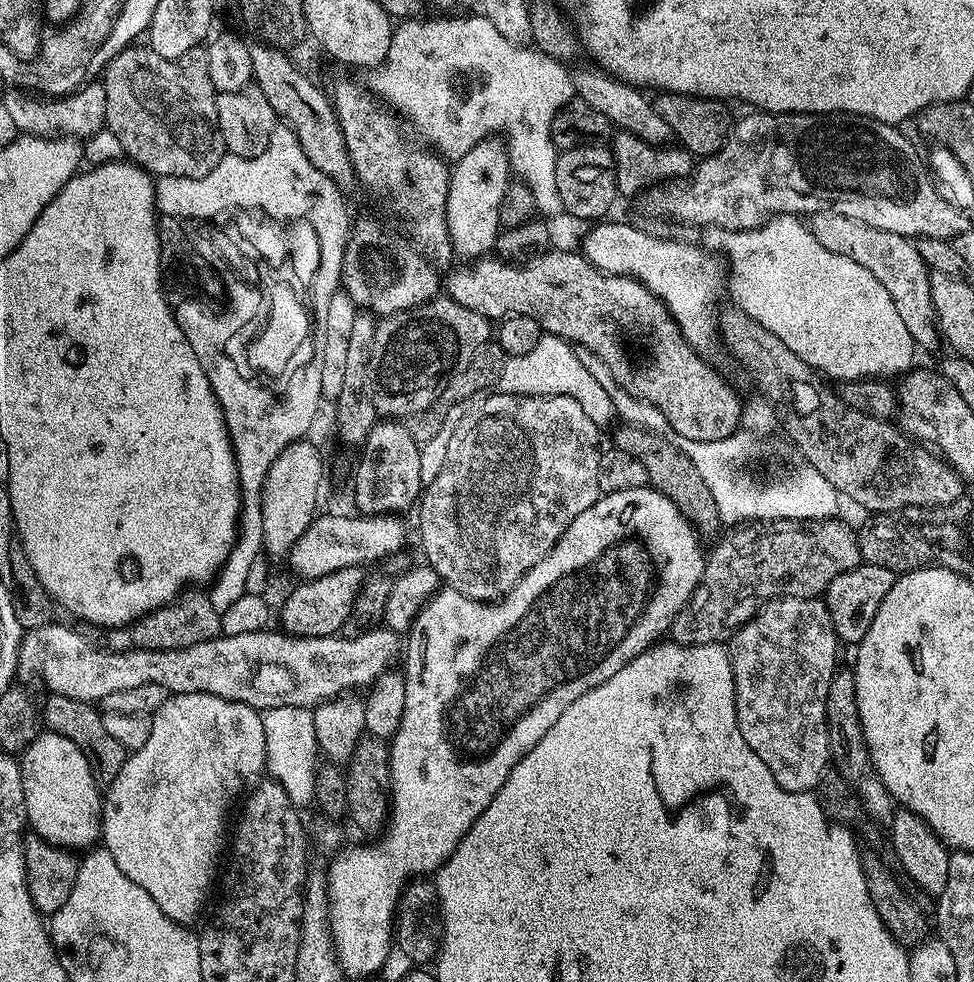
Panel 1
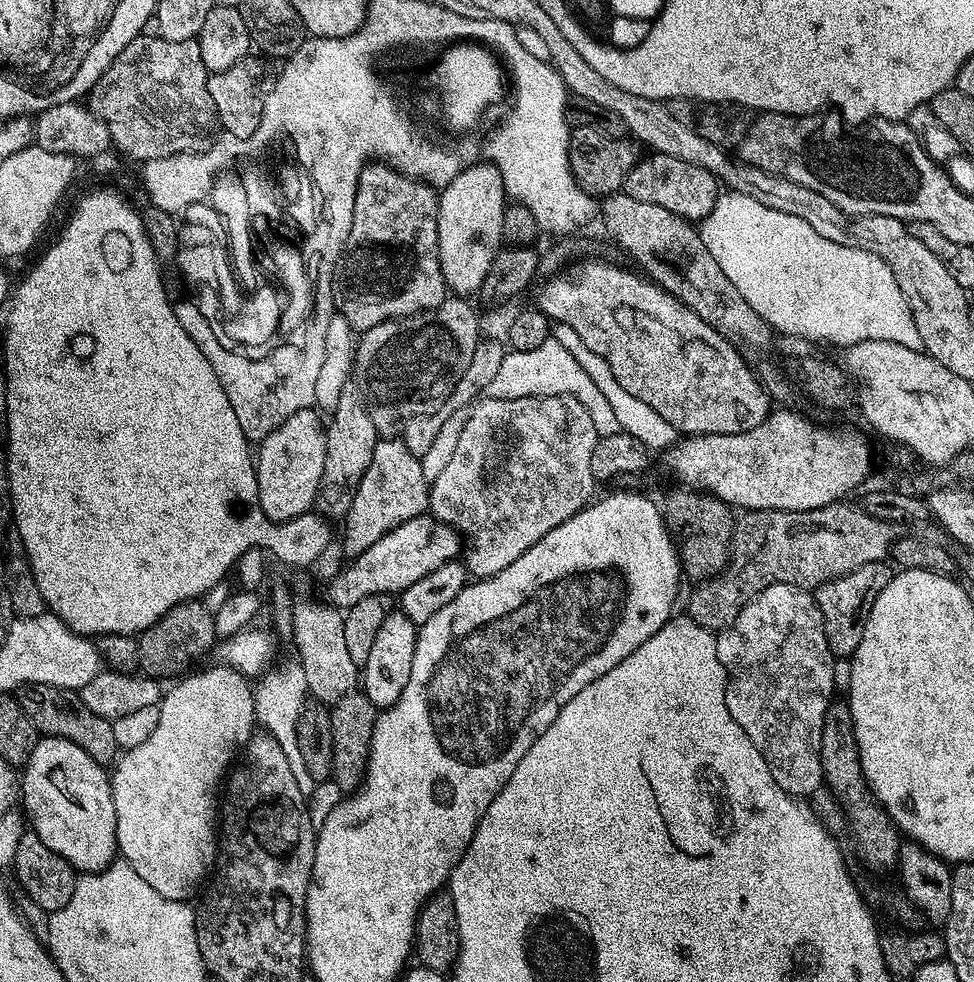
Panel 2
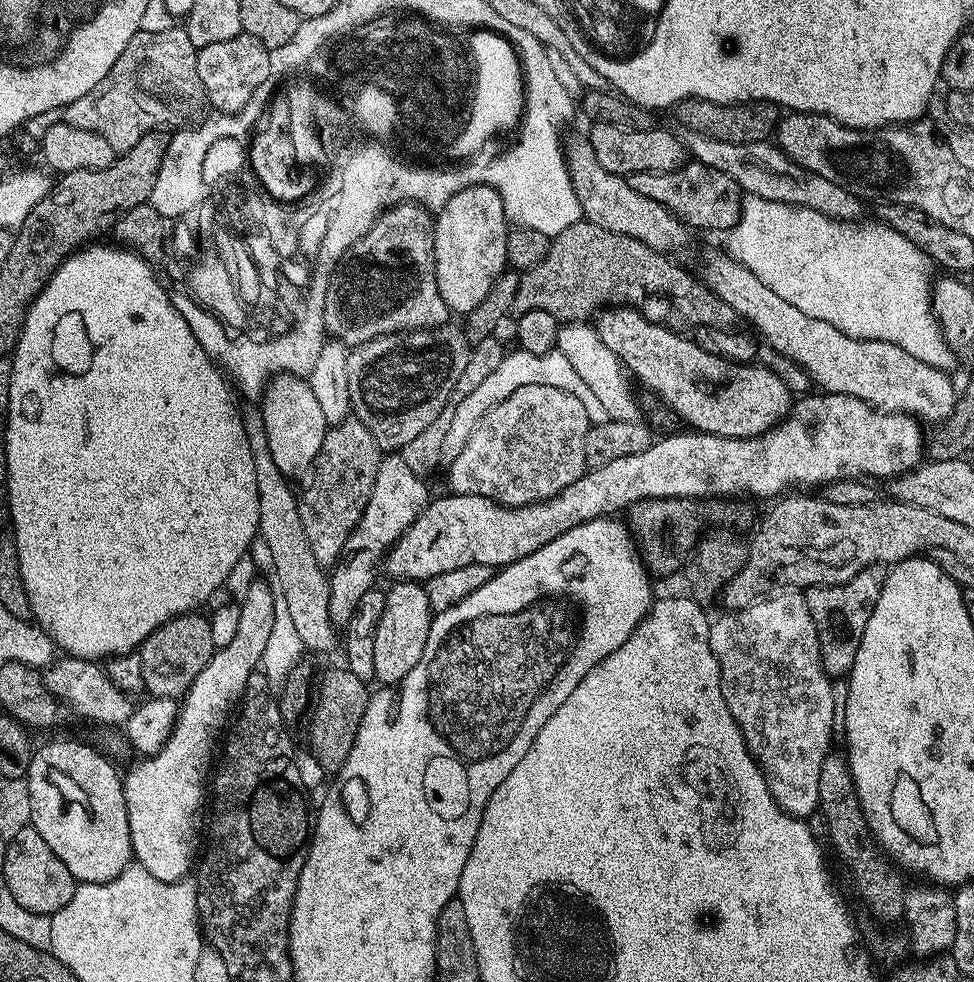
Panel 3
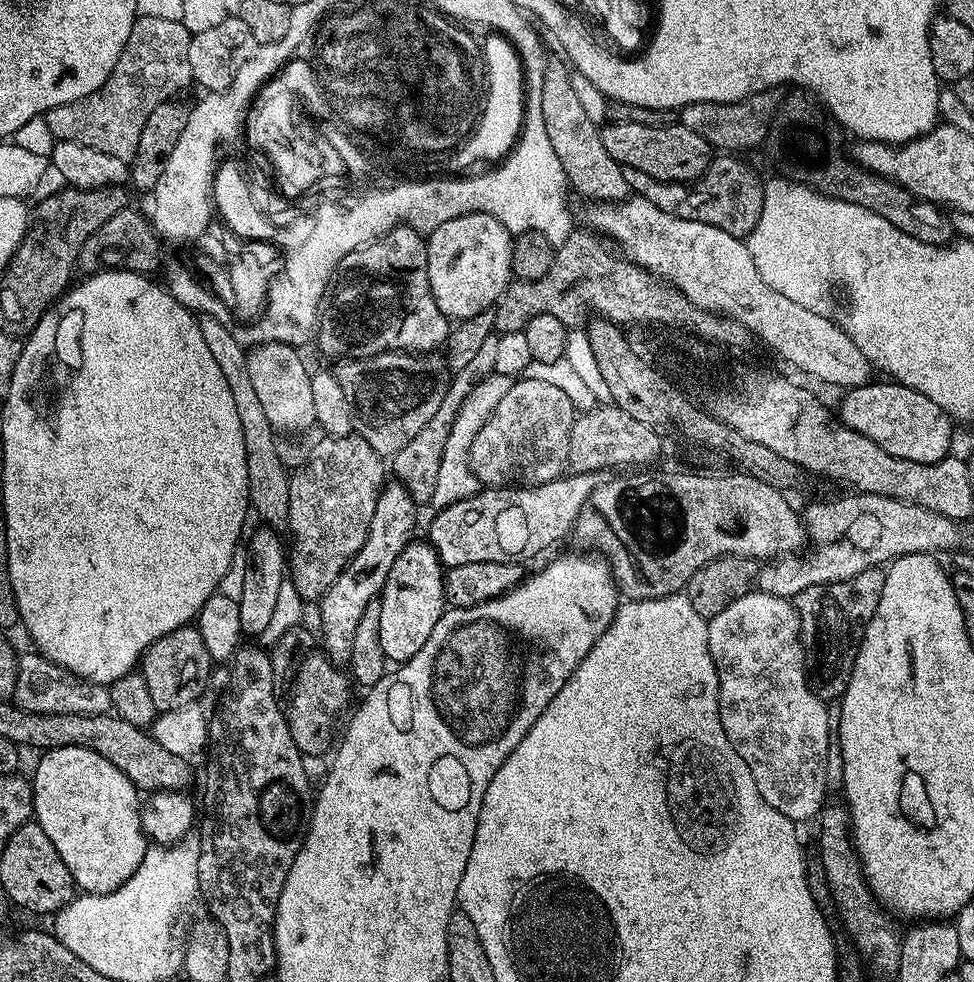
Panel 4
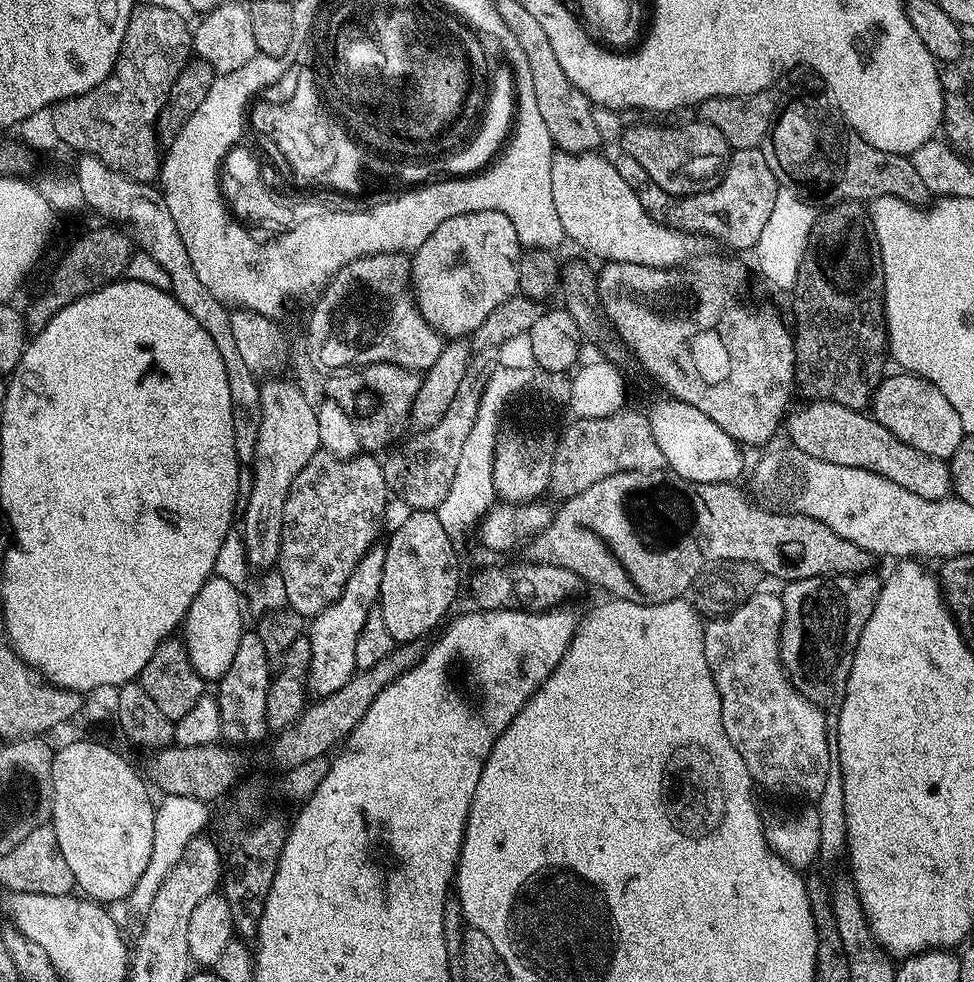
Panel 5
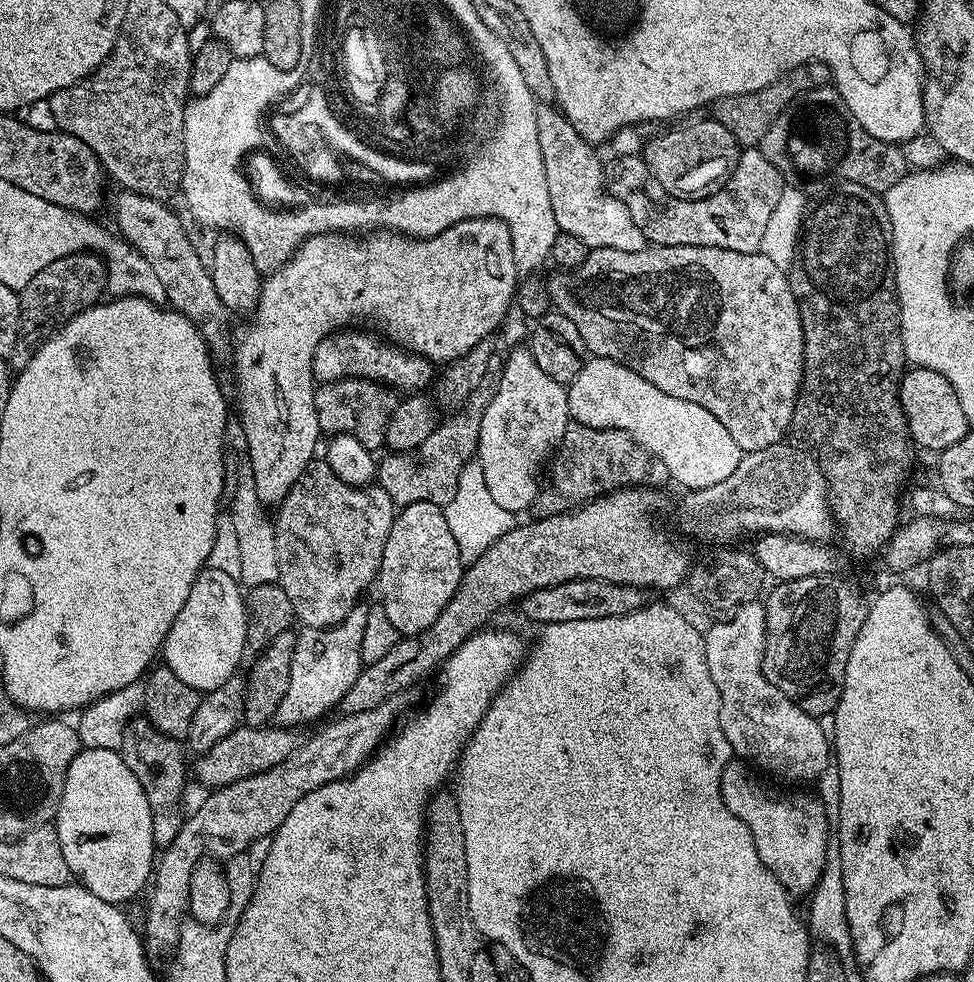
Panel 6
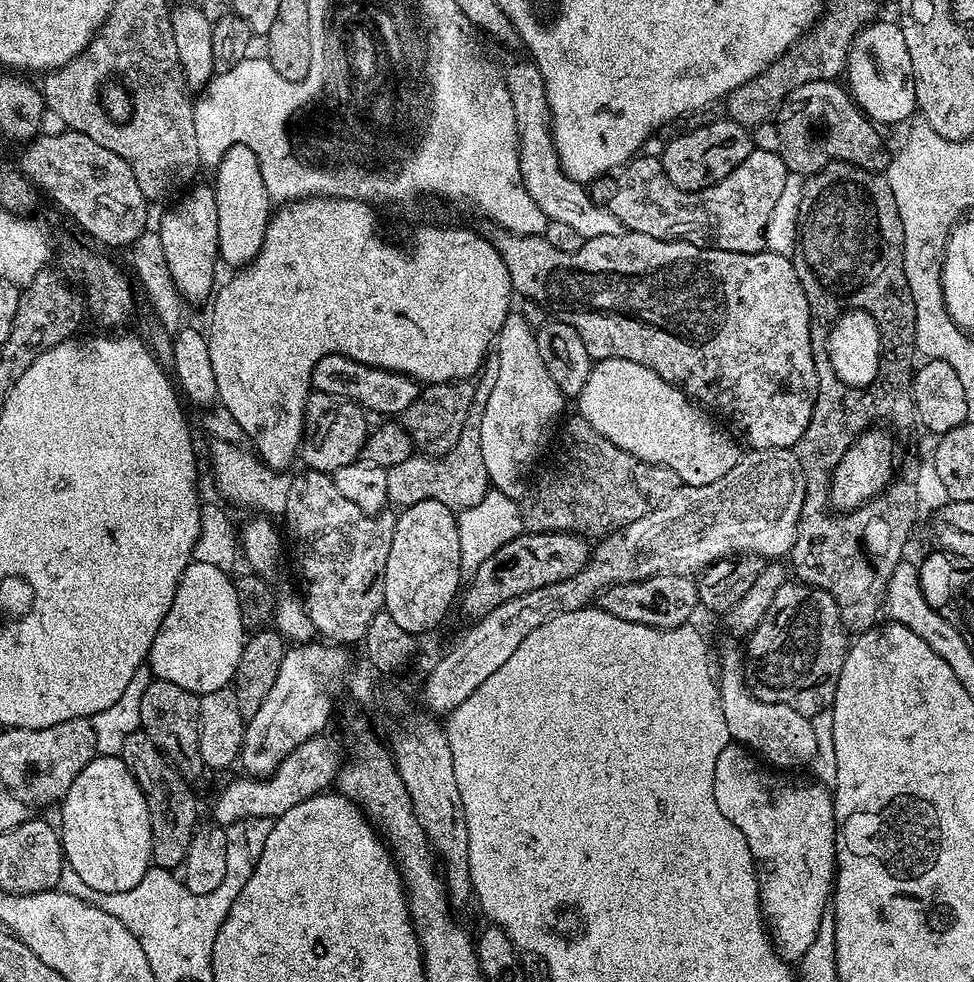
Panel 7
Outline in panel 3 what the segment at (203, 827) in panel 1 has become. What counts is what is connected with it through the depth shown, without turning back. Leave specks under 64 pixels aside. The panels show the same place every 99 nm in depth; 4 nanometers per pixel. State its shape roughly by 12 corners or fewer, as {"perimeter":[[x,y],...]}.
{"perimeter":[[276,592],[179,701],[167,742],[123,773],[135,863],[185,879],[212,751],[261,667]]}

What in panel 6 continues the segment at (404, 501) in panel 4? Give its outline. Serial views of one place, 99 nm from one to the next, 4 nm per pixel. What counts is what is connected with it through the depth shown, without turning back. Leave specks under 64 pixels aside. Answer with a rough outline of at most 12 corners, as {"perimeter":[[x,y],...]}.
{"perimeter":[[369,605],[299,629],[274,717],[293,730],[339,705],[362,667]]}

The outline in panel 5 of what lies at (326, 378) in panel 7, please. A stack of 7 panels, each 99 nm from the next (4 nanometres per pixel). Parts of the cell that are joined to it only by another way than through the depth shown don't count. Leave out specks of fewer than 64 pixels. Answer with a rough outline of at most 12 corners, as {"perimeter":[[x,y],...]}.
{"perimeter":[[412,261],[346,262],[308,316],[308,360],[425,373],[446,340]]}

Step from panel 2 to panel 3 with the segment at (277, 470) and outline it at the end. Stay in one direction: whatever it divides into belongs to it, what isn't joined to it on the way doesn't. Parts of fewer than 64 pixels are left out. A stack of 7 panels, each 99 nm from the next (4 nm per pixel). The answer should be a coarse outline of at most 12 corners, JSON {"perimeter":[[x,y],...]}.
{"perimeter":[[303,377],[269,381],[260,409],[275,465],[305,475],[330,427]]}

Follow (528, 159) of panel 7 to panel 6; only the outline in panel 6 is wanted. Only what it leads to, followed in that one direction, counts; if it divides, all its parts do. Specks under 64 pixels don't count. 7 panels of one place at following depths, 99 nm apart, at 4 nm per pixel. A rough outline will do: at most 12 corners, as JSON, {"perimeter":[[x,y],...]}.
{"perimeter":[[536,109],[557,229],[589,250],[645,248],[597,149]]}

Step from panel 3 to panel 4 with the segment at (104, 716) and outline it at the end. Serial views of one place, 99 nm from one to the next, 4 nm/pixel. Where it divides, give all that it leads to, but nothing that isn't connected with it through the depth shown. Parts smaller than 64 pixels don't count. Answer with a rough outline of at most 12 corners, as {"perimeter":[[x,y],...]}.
{"perimeter":[[35,650],[19,653],[14,703],[38,714],[108,714],[108,688]]}

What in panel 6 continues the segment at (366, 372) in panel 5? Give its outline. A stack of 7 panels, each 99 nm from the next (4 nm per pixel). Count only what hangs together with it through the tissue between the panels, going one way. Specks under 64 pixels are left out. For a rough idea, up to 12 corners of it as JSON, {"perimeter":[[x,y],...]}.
{"perimeter":[[333,380],[312,394],[324,434],[384,448],[398,396],[370,380]]}

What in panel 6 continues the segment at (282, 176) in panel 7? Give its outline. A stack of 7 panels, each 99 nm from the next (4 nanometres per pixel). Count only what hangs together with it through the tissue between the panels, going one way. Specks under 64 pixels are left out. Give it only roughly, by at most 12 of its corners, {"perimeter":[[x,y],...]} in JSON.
{"perimeter":[[233,59],[184,110],[178,189],[202,227],[234,230],[270,273],[268,224],[238,161],[296,77]]}

